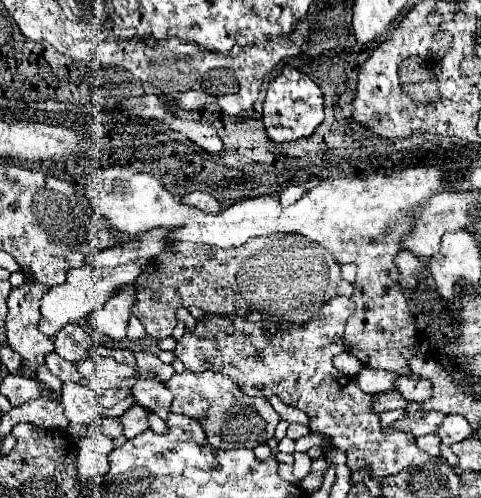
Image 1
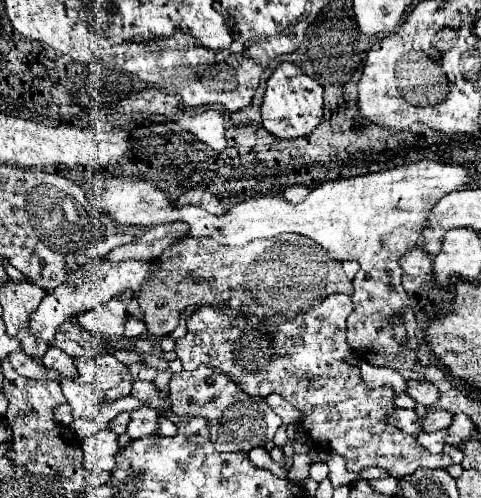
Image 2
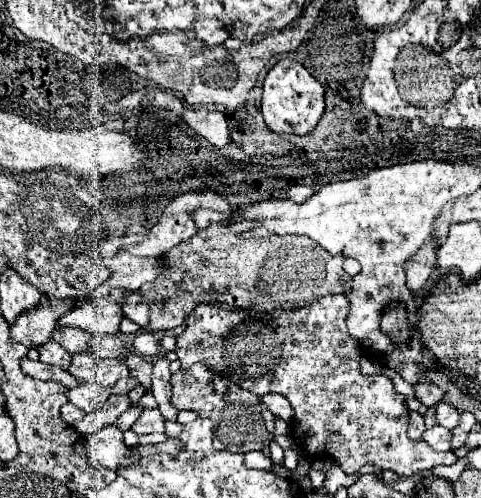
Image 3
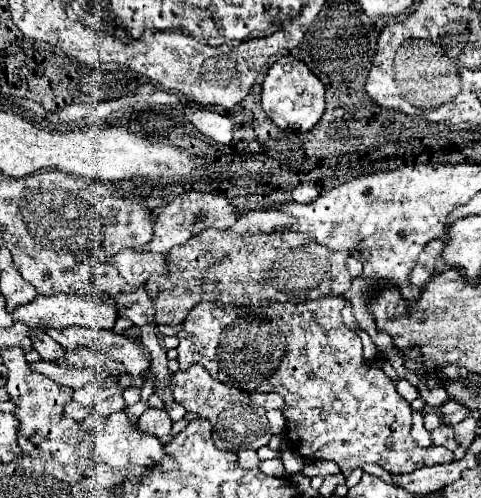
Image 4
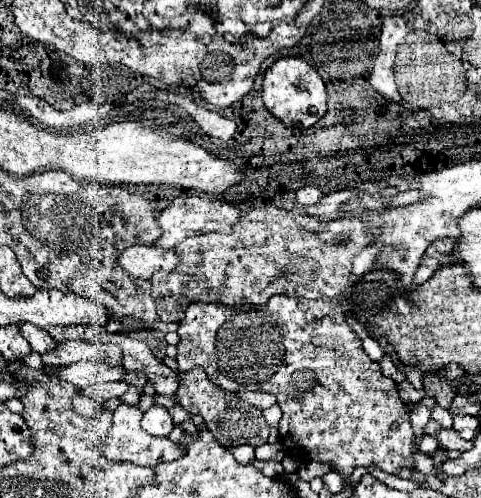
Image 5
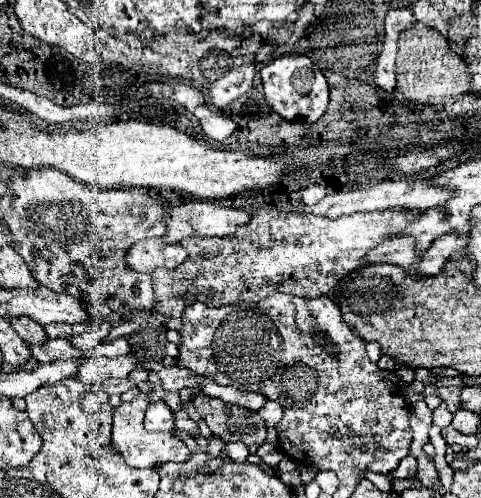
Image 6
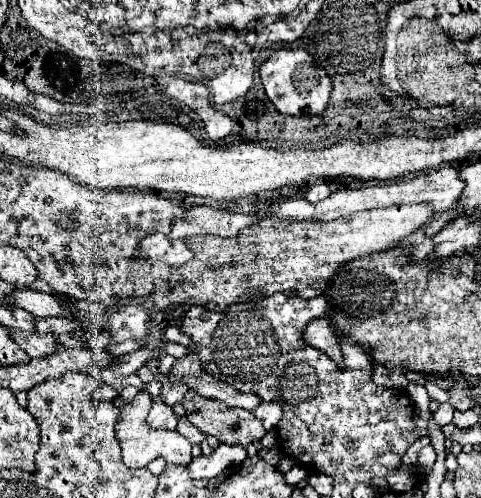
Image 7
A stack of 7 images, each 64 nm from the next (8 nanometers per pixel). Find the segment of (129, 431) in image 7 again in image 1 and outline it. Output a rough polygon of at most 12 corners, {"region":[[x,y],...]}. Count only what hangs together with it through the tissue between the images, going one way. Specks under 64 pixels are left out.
{"region":[[104,434],[76,442],[78,480],[108,472],[108,456],[116,448]]}

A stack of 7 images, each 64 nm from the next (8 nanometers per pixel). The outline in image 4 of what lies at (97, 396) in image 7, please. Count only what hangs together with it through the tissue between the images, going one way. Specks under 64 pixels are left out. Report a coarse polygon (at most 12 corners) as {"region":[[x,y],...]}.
{"region":[[76,400],[66,404],[66,414],[74,420],[84,420],[90,410],[76,404]]}

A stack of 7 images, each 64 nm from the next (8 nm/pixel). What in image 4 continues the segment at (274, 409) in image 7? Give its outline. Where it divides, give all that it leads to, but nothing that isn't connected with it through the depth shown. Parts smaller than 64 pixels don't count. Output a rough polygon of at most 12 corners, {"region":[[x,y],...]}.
{"region":[[268,410],[272,434],[282,434],[284,418],[280,410]]}

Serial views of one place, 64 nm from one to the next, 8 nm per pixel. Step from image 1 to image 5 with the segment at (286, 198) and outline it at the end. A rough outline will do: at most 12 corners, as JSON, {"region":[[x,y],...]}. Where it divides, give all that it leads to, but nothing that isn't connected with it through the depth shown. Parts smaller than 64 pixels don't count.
{"region":[[304,186],[296,192],[302,206],[318,204],[322,192],[318,186]]}

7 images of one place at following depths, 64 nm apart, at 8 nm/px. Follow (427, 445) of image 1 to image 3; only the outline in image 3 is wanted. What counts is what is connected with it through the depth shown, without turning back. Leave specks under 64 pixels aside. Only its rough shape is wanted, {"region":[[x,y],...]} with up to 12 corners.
{"region":[[434,426],[422,440],[434,450],[450,450],[452,432]]}

